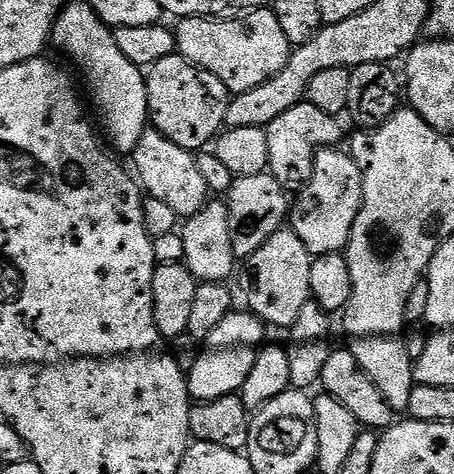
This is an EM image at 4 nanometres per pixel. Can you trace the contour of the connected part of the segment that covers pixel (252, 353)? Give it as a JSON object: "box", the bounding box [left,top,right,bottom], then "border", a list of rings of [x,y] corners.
{"box":[186,309,267,403],"border":[[[235,309],[230,312],[228,317],[224,317],[224,321],[220,321],[220,325],[216,325],[216,329],[212,329],[210,336],[201,344],[196,365],[192,365],[192,369],[186,376],[191,400],[207,403],[208,401],[216,401],[216,397],[239,394],[244,381],[248,381],[248,373],[252,373],[252,365],[263,346],[264,340],[262,338],[266,335],[265,330],[267,331],[267,328],[262,320],[246,309]]]}

